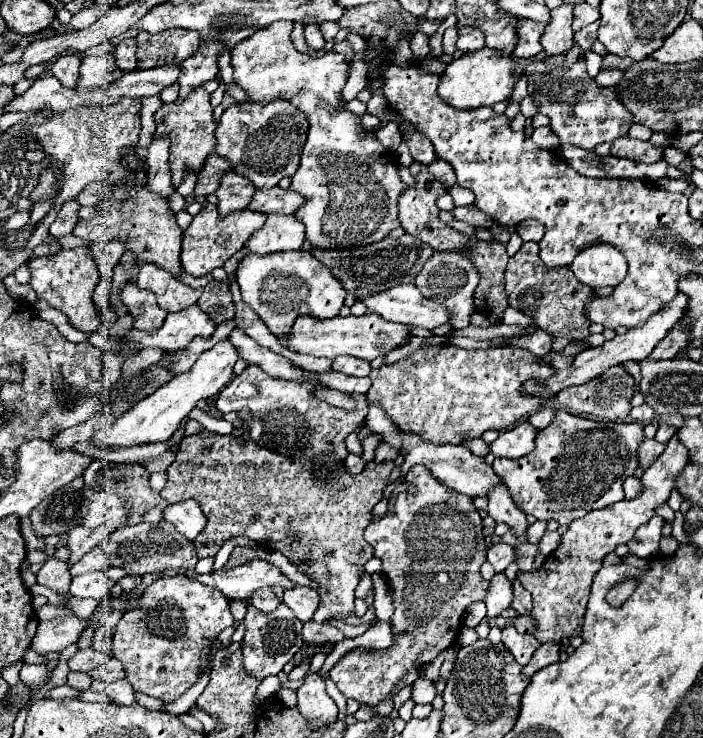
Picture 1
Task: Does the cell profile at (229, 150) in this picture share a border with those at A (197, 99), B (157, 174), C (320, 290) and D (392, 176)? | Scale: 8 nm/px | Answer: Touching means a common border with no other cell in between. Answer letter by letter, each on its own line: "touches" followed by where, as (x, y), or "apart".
A: touches (214, 137)
B: apart
C: apart
D: touches (299, 110)

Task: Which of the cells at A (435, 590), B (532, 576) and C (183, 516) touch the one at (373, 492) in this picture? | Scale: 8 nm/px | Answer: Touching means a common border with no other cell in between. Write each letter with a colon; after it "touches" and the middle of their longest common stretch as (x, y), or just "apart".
A: touches (366, 540)
B: apart
C: touches (201, 510)

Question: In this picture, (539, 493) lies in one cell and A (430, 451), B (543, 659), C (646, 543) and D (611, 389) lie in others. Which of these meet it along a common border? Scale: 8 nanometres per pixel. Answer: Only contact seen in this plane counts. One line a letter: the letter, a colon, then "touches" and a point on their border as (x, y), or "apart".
A: touches (497, 474)
B: apart
C: apart
D: touches (588, 417)

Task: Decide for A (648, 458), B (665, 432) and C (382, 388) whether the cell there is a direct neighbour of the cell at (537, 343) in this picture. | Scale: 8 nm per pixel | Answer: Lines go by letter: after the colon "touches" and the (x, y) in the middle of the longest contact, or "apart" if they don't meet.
A: apart
B: apart
C: touches (525, 348)

